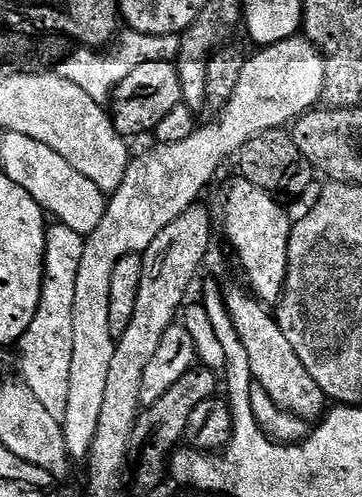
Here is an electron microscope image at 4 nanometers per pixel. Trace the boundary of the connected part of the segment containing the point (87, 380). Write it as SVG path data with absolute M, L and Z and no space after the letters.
M297 35L263 46L253 57L251 54L245 60L238 87L234 87L230 103L226 103L226 107L219 110L217 117L220 118L213 125L201 124L190 135L190 139L182 139L182 143L169 145L153 144L153 149L146 150L141 157L133 156L129 160L122 187L118 187L107 198L102 223L98 223L98 227L84 237L82 263L78 263L78 279L74 279L74 355L70 359L70 399L62 422L66 451L73 462L84 463L88 460L94 431L98 431L98 418L102 415L102 398L106 391L110 359L114 359L116 341L110 327L110 287L114 267L126 256L143 254L150 247L150 243L158 239L158 231L162 231L162 227L170 227L174 219L181 217L191 205L197 204L201 200L200 192L215 179L216 168L227 157L235 158L247 141L271 129L285 128L313 108L324 96L325 79L324 55L307 37Z

